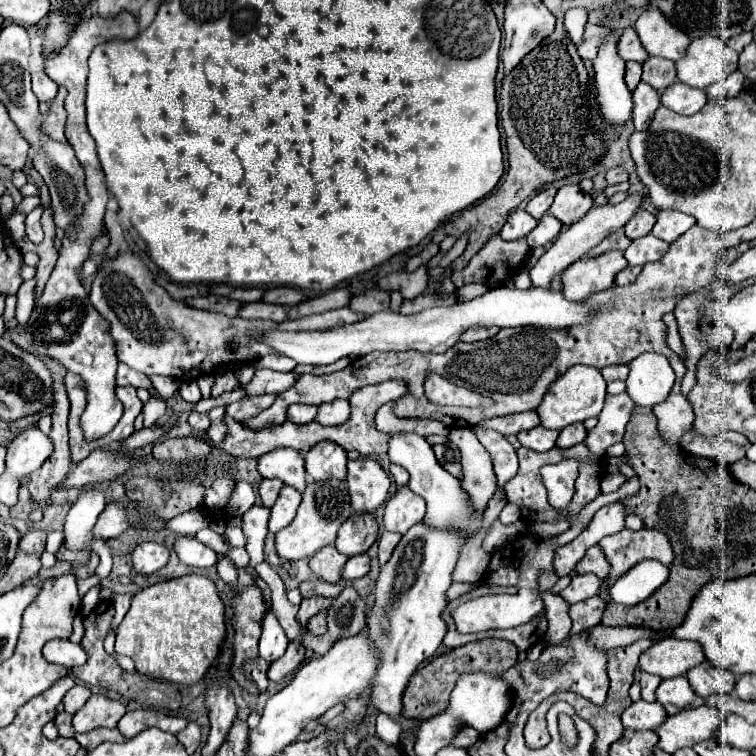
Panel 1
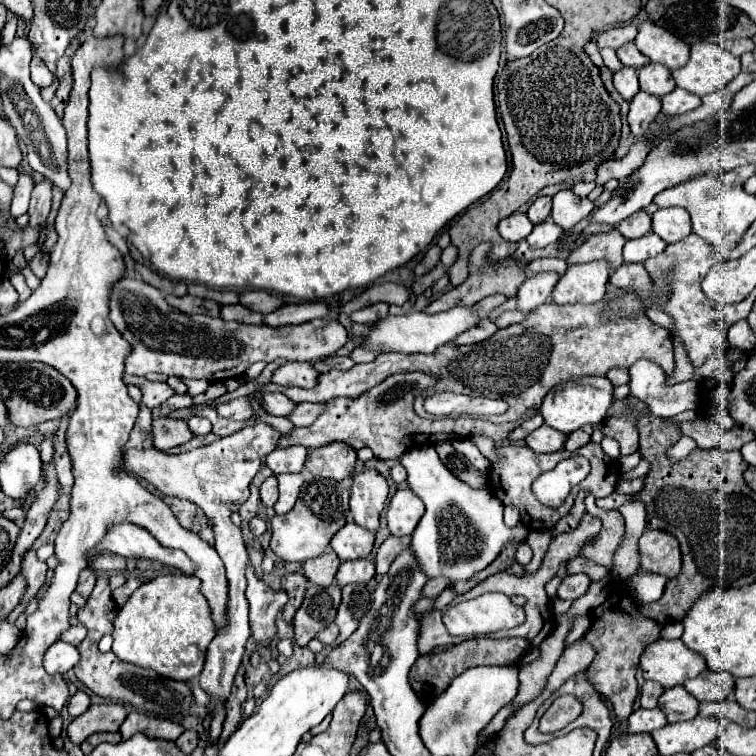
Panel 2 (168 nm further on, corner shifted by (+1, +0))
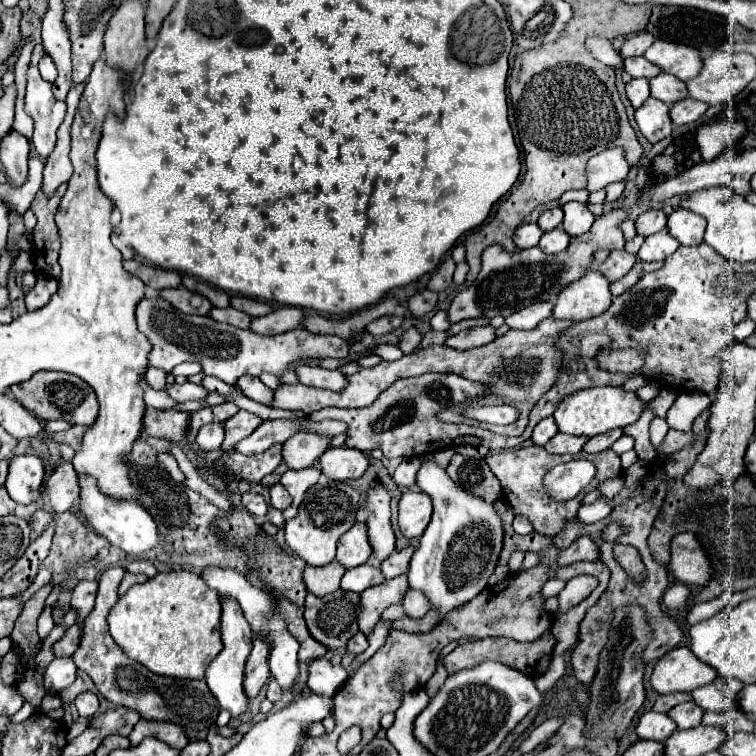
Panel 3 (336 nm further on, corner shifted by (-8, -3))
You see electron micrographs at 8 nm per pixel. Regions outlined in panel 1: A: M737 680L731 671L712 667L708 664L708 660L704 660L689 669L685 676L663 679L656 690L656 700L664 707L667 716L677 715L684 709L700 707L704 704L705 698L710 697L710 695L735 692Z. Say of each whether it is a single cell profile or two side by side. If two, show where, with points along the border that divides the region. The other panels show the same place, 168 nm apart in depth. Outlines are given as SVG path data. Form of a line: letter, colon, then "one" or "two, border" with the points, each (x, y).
A: two, border (685, 675), (689, 684), (704, 698)

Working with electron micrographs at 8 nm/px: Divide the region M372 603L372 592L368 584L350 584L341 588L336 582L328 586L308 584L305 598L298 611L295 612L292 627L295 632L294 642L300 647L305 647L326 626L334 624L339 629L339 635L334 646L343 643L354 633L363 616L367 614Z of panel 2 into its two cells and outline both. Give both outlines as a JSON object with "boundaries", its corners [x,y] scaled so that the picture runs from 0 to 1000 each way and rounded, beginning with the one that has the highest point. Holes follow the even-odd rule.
{"boundaries":[[[[444,770],[434,775],[407,772],[403,791],[394,808],[390,810],[386,829],[390,836],[389,849],[397,856],[403,856],[431,828],[442,825],[448,800],[452,795],[452,778]]],[[[463,772],[452,778],[452,795],[442,819],[448,840],[442,854],[454,851],[468,837],[492,798],[492,783],[487,772]]]]}

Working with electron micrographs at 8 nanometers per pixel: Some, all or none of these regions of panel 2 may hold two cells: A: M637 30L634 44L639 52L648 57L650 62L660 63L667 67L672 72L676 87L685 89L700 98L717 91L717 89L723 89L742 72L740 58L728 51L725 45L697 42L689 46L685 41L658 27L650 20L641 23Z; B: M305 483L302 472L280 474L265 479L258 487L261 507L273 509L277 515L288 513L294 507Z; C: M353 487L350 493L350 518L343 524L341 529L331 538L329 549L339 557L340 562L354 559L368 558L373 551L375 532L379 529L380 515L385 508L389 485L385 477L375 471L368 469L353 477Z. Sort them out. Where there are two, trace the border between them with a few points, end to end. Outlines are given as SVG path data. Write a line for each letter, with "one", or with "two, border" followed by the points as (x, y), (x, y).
A: two, border (690, 46), (689, 56), (684, 65), (672, 72)
B: two, border (276, 476), (278, 494), (272, 508)
C: two, border (350, 518), (362, 526), (374, 533)

